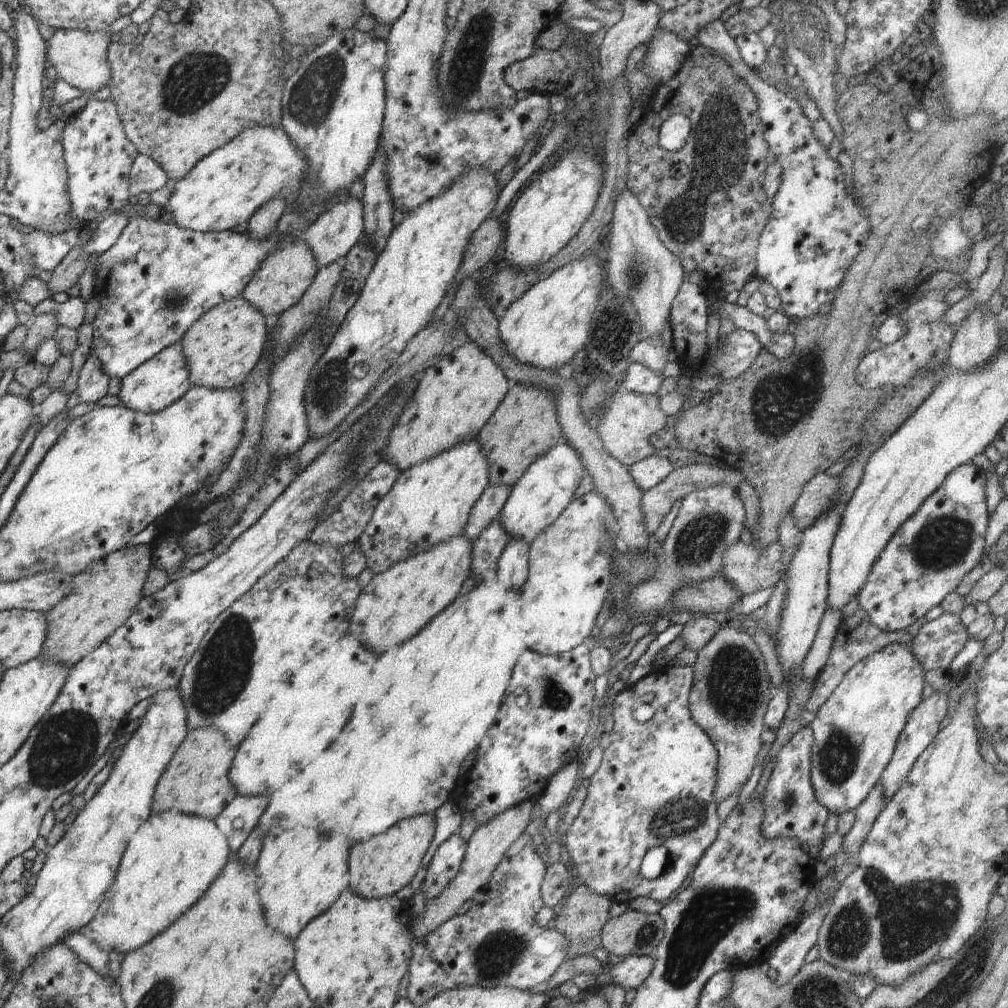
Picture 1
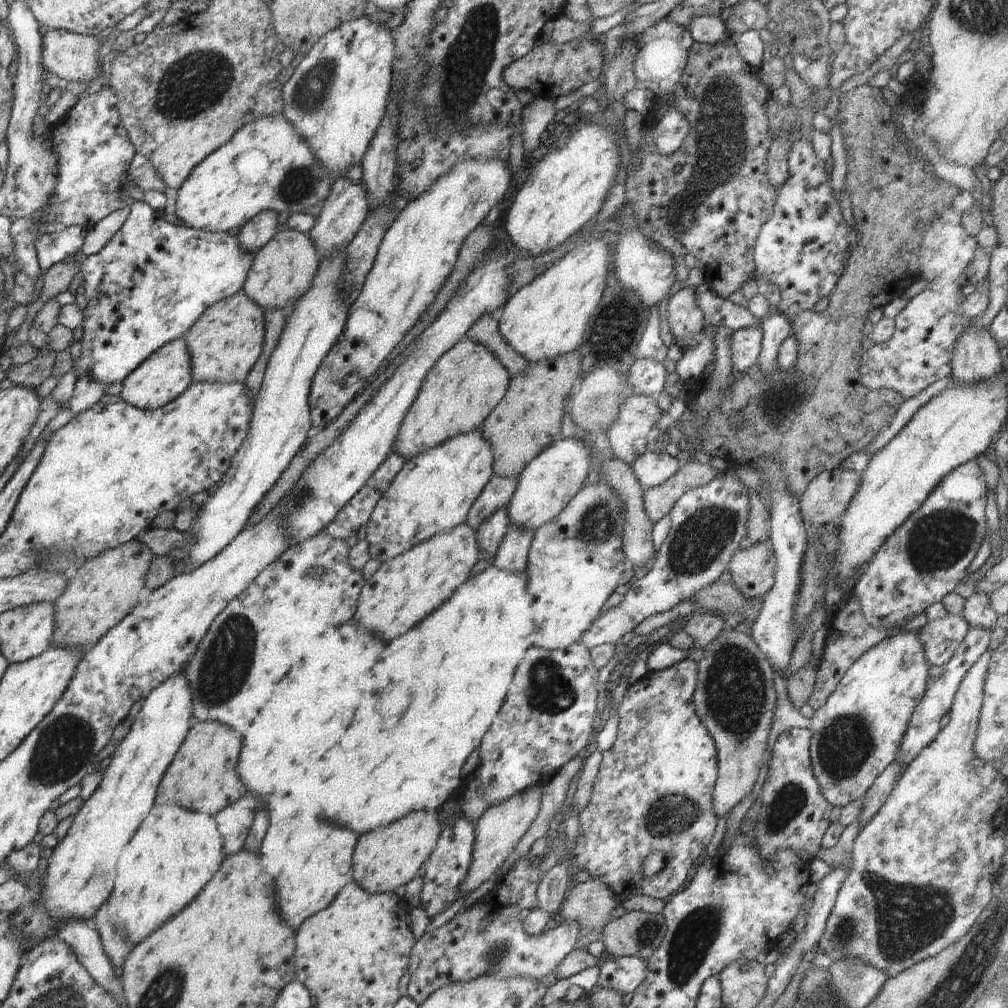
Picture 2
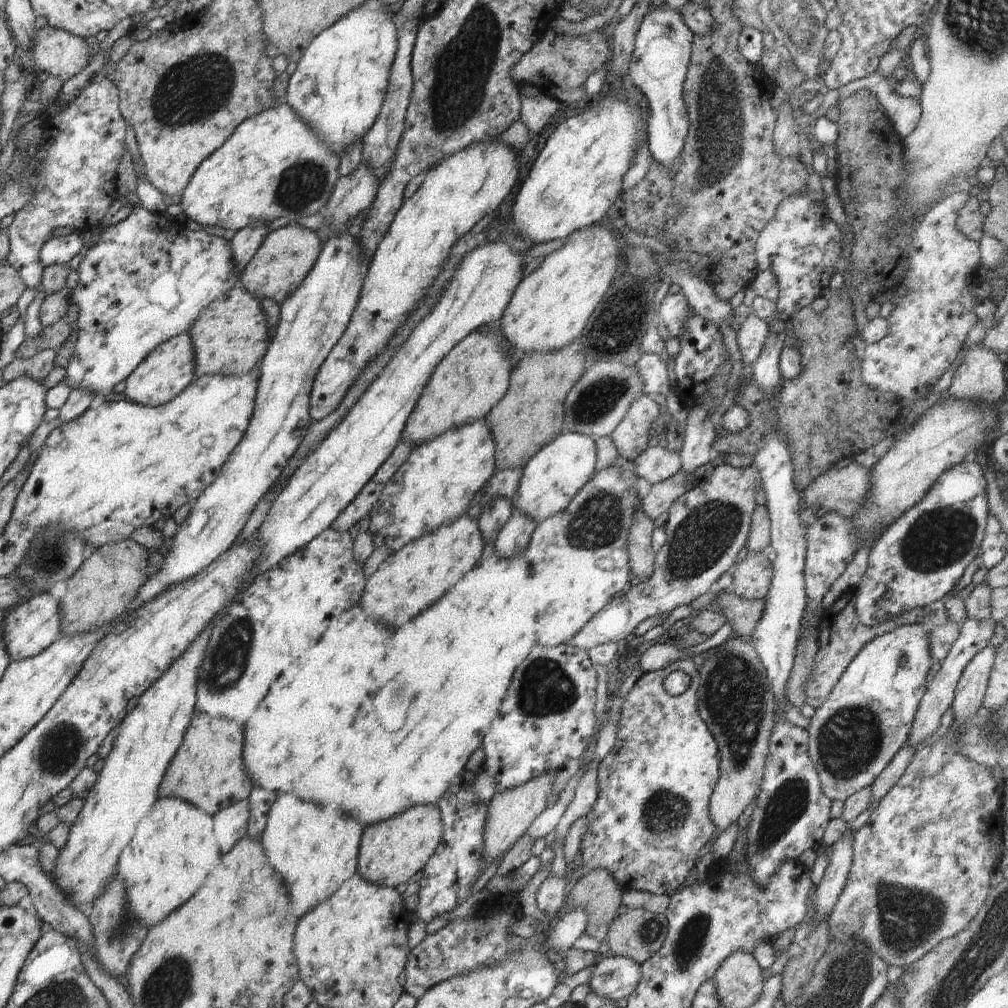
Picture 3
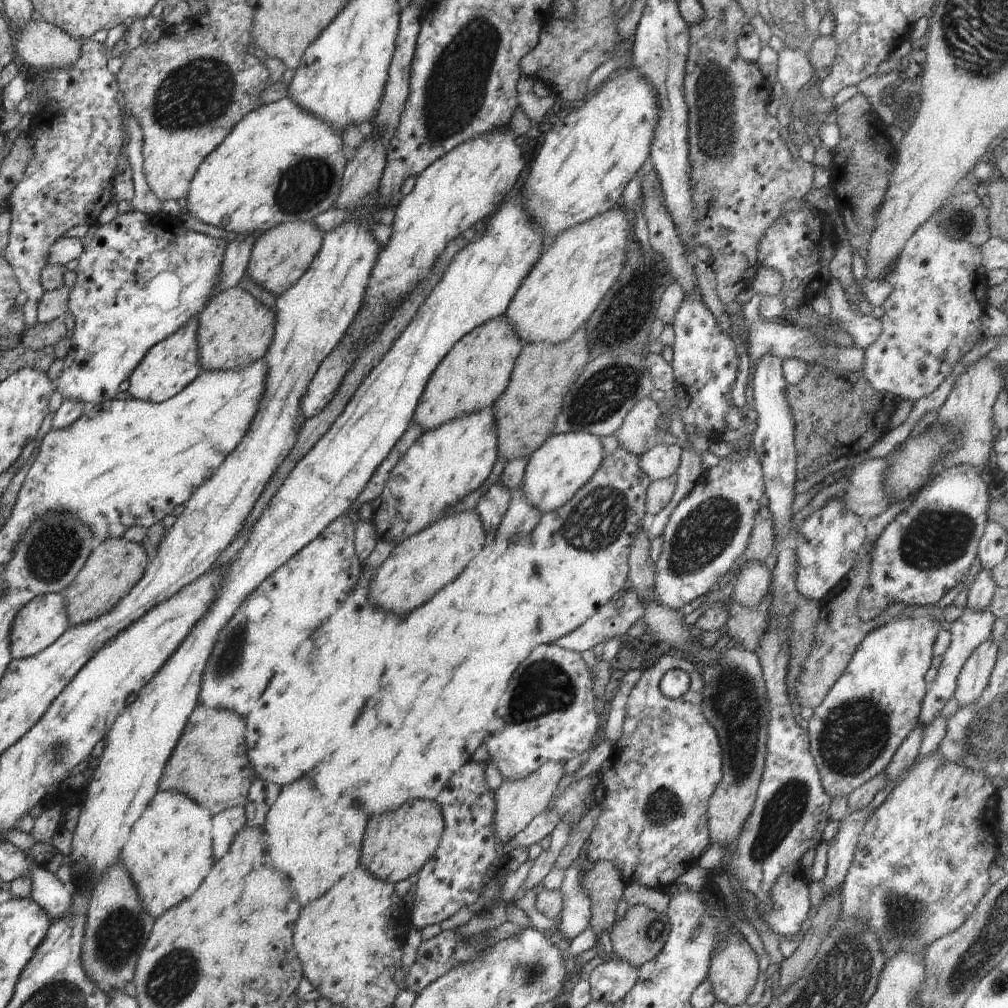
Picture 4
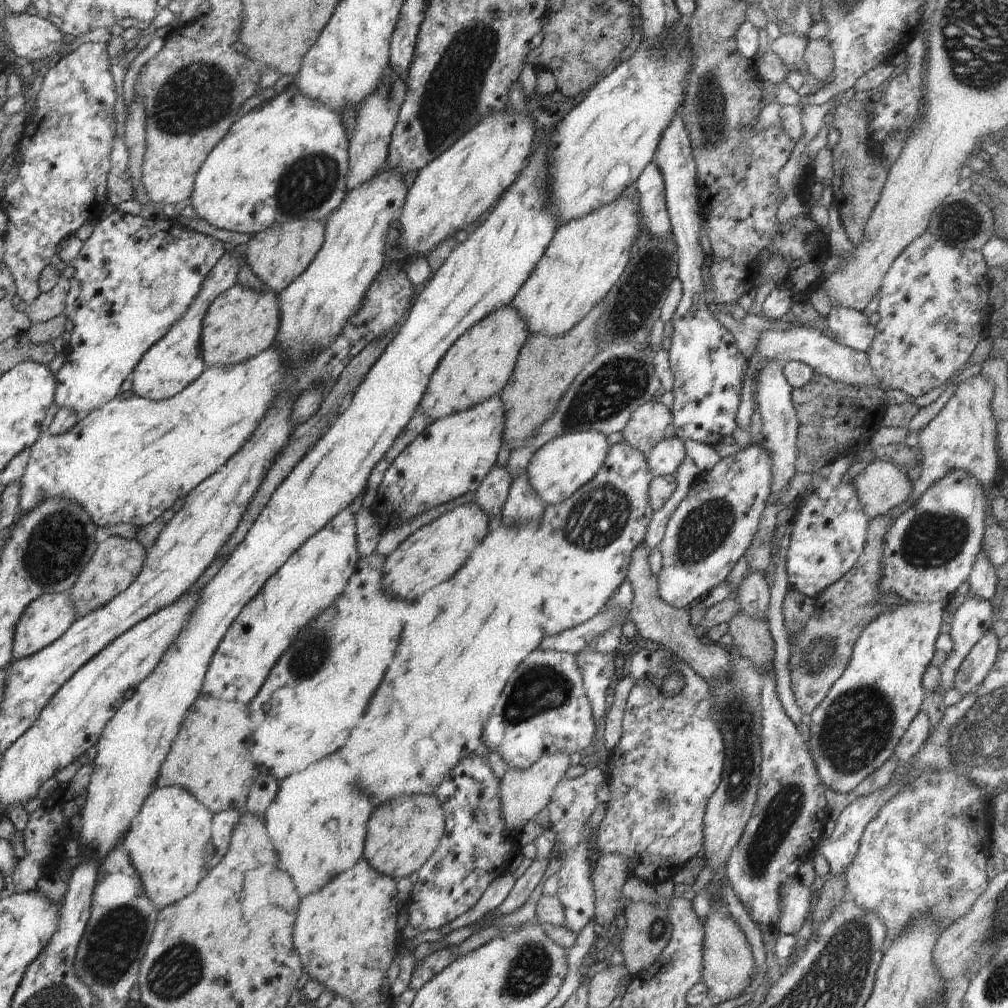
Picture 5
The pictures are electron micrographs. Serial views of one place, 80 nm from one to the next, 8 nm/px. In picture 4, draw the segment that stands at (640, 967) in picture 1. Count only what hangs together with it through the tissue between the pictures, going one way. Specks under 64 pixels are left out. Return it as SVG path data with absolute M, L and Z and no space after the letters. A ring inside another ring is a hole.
M614 957L603 961L591 972L591 1000L612 1005L622 1000L638 980L638 968L632 966L626 959Z

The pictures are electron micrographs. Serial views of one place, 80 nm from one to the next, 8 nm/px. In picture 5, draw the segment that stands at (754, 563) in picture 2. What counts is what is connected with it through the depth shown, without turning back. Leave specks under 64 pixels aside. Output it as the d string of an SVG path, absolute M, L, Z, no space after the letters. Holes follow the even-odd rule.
M746 572L733 596L740 603L741 610L748 616L767 618L765 612L769 607L771 592L763 573Z

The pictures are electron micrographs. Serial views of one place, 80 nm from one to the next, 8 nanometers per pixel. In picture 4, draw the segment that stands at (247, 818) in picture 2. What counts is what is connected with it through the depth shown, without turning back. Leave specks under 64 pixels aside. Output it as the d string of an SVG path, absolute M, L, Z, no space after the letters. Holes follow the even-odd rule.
M237 806L213 815L211 835L214 840L214 858L222 858L230 849L234 836L246 827L245 808Z

